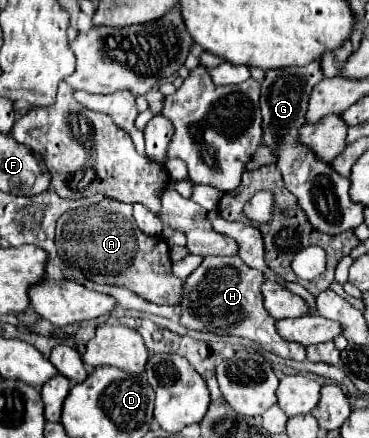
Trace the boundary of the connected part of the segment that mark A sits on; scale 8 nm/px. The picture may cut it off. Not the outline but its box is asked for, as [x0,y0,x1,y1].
[55,197,183,305]

